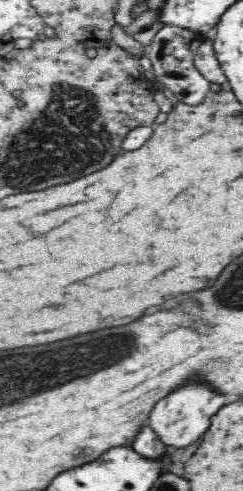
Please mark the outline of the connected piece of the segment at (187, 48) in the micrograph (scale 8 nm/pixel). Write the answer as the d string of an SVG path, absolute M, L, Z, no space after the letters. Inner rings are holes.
M165 24L152 39L146 50L146 56L153 65L155 76L163 82L176 96L178 102L198 106L204 102L209 92L210 83L196 70L194 58L198 46L203 42L204 36L196 31L176 25Z

